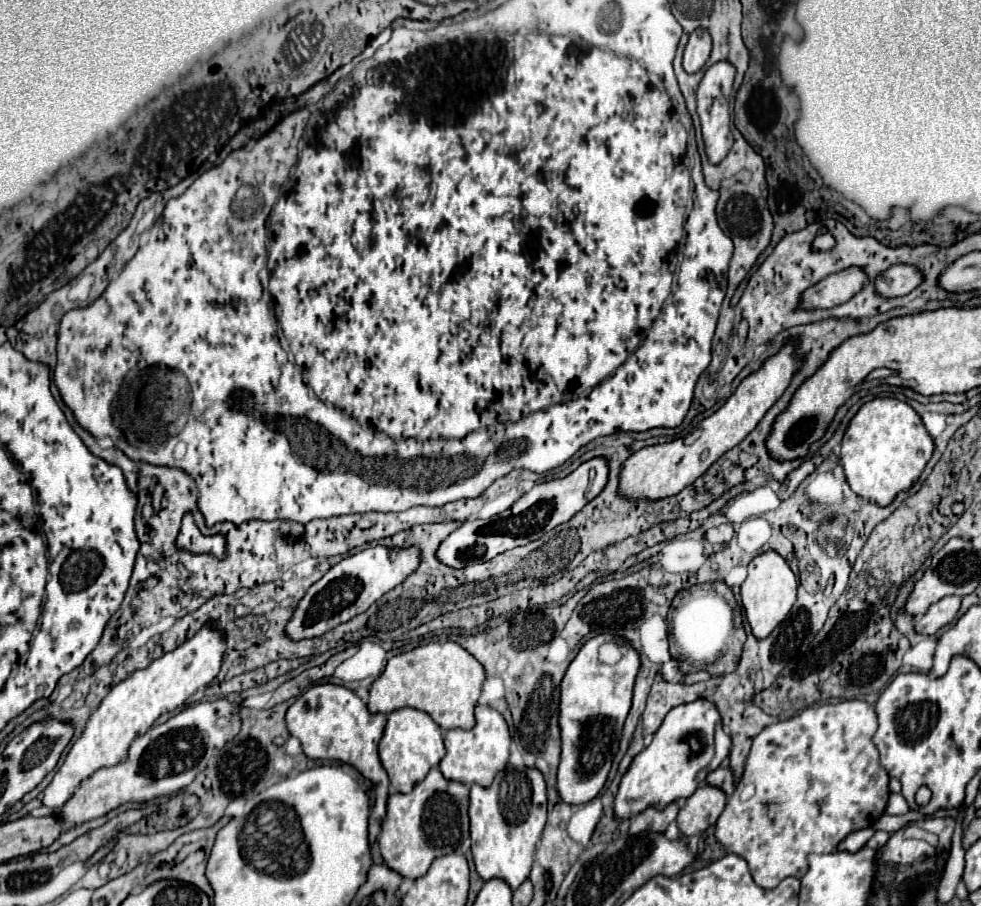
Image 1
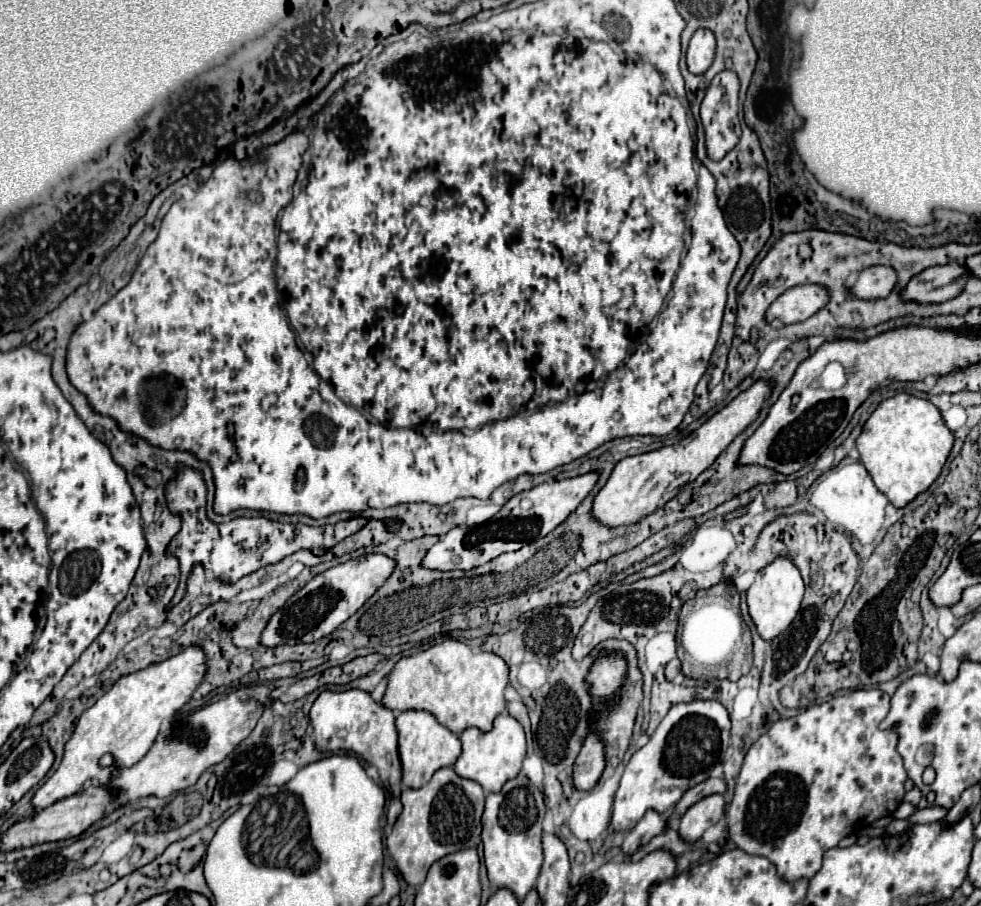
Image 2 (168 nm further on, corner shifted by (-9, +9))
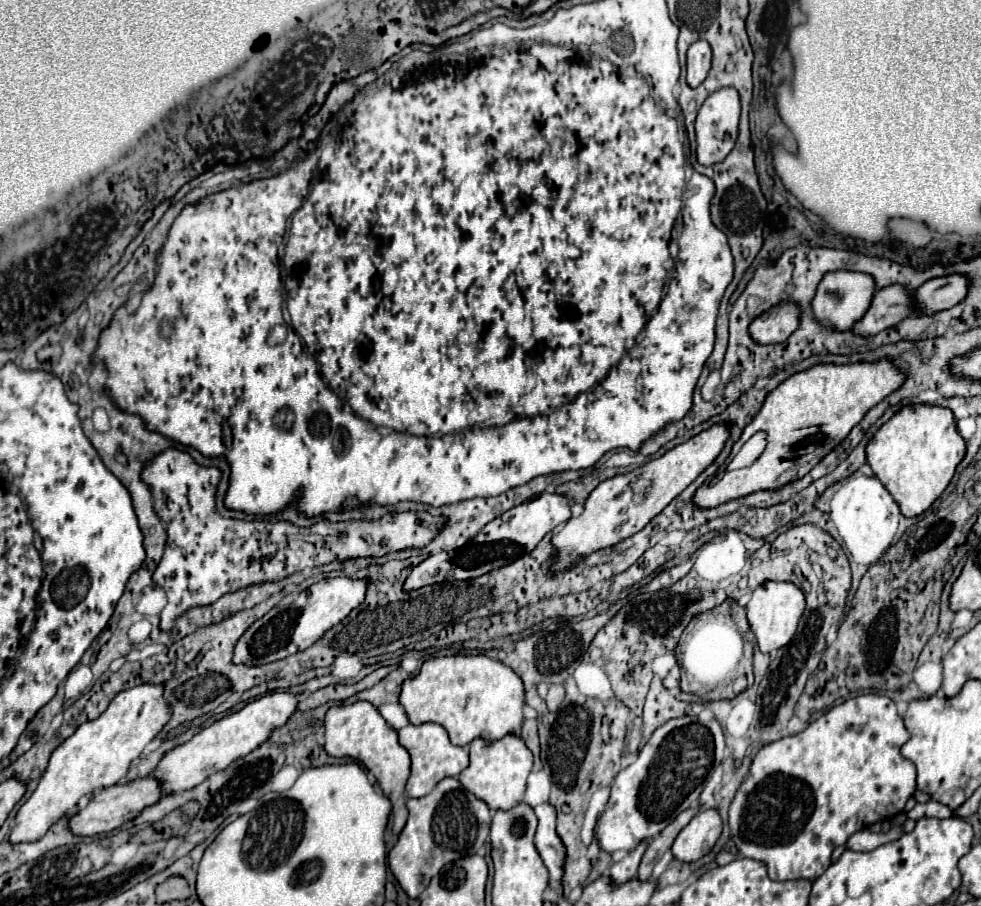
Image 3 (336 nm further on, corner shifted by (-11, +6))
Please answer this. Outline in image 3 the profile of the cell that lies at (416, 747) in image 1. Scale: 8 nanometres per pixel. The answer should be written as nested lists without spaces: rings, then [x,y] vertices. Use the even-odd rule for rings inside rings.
[[[424,723],[424,725],[406,725],[398,731],[400,745],[410,753],[412,757],[412,775],[406,785],[408,797],[424,797],[428,795],[440,779],[446,777],[458,777],[460,771],[468,767],[468,749],[456,747],[450,743],[448,733],[438,723]]]

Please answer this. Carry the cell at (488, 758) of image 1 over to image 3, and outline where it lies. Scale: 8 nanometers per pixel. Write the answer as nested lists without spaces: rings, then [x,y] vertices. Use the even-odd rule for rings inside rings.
[[[506,735],[498,741],[474,739],[470,743],[470,765],[460,773],[460,783],[466,791],[482,799],[492,811],[508,811],[516,803],[522,803],[526,791],[526,779],[532,771],[532,753],[524,741],[516,735]]]

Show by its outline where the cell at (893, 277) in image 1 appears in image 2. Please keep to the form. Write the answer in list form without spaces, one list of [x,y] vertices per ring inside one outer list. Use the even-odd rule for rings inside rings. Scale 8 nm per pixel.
[[[872,266],[860,272],[858,282],[850,288],[850,292],[858,298],[886,298],[896,284],[898,276],[894,276],[894,268]]]

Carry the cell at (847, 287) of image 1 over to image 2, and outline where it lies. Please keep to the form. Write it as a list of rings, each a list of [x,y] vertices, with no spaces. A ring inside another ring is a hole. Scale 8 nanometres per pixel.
[[[802,284],[786,290],[778,300],[768,308],[766,320],[780,318],[784,324],[794,324],[810,318],[814,312],[826,306],[826,300],[830,300],[828,288],[822,288],[822,284]]]

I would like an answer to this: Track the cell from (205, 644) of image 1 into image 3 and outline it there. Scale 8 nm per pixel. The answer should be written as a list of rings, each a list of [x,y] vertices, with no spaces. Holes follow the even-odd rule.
[[[138,685],[118,693],[98,719],[82,723],[74,735],[54,749],[38,787],[16,813],[16,825],[8,833],[8,843],[32,843],[42,839],[52,823],[76,809],[82,795],[116,785],[128,771],[130,761],[136,759],[142,749],[162,731],[168,719],[170,707],[162,697],[160,685]]]

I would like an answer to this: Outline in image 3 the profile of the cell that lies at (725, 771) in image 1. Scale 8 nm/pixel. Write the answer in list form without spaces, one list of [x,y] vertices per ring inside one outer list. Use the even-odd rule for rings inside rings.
[[[698,809],[682,811],[680,815],[676,815],[676,817],[672,819],[672,823],[670,823],[658,837],[654,837],[654,839],[648,843],[648,849],[646,849],[644,857],[642,857],[642,863],[640,863],[638,873],[636,873],[636,879],[638,879],[638,881],[648,881],[648,879],[650,879],[652,869],[654,869],[654,865],[658,863],[658,859],[672,847],[676,835],[688,825],[688,821],[690,821],[696,813],[698,813]]]

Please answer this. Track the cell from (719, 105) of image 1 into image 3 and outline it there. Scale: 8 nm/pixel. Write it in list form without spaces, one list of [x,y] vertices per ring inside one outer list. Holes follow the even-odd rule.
[[[724,87],[712,93],[700,107],[696,117],[696,159],[700,165],[714,165],[724,159],[738,137],[738,119],[740,119],[740,99],[738,91],[732,87]]]

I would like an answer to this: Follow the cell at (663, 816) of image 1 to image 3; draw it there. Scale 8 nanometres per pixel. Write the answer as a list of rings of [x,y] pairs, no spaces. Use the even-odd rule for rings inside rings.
[[[640,843],[634,851],[630,851],[620,863],[614,863],[610,867],[610,883],[612,885],[620,885],[620,883],[626,883],[630,881],[634,875],[636,875],[636,869],[640,865],[640,859],[644,855],[644,849],[646,849],[646,843]]]

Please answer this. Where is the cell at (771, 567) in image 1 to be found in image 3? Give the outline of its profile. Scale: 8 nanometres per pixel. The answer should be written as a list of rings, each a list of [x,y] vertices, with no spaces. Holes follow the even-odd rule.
[[[768,581],[754,591],[750,603],[746,605],[746,619],[750,623],[750,629],[756,635],[756,643],[758,643],[758,649],[762,653],[772,653],[772,651],[790,643],[790,639],[796,633],[798,621],[802,617],[804,605],[806,605],[804,595],[794,583]]]

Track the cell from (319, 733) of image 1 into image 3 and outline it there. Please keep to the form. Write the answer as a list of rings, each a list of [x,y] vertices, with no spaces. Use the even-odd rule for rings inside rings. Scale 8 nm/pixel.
[[[356,701],[352,705],[344,707],[332,707],[326,713],[326,743],[324,749],[332,757],[352,757],[360,761],[378,781],[384,795],[392,804],[391,816],[393,818],[392,831],[400,835],[404,829],[402,825],[407,822],[408,809],[406,808],[406,783],[410,777],[410,755],[408,751],[398,743],[398,733],[386,725],[378,709],[368,701]]]

